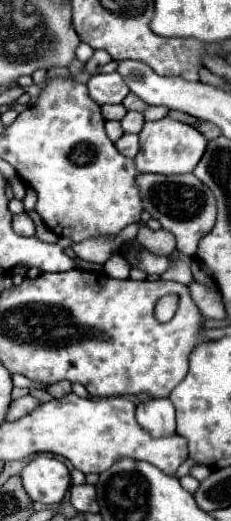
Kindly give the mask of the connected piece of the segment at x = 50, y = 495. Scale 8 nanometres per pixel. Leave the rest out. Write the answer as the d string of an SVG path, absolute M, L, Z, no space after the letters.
M37 455L29 461L21 471L21 479L27 495L45 505L59 503L71 483L67 467L51 455Z

